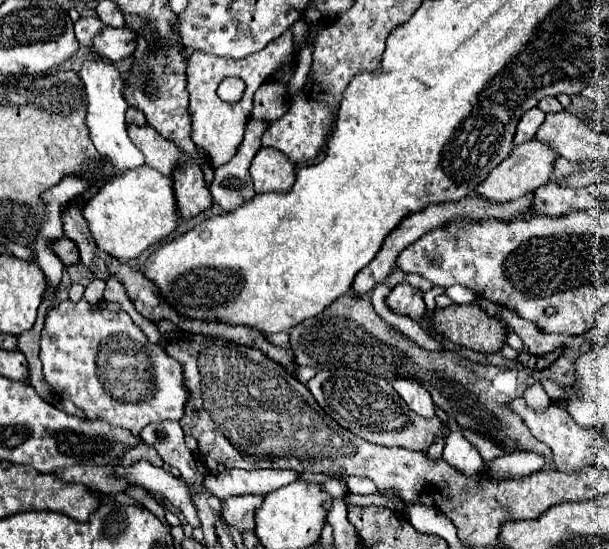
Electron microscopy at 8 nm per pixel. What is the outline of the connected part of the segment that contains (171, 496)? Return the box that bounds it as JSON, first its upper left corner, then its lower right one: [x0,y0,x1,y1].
[117,462,201,528]

